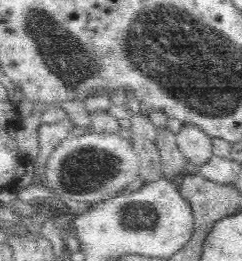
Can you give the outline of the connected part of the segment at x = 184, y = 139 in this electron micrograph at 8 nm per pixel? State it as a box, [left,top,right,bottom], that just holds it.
[175,123,213,165]

